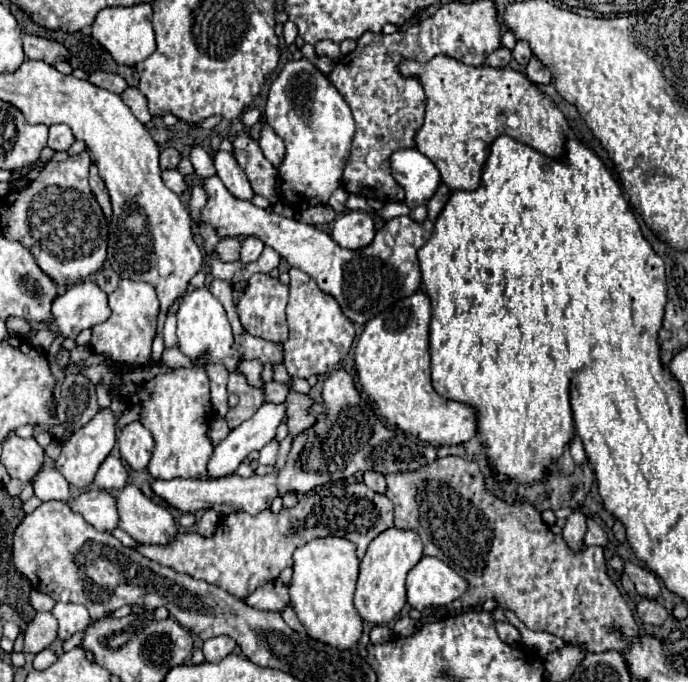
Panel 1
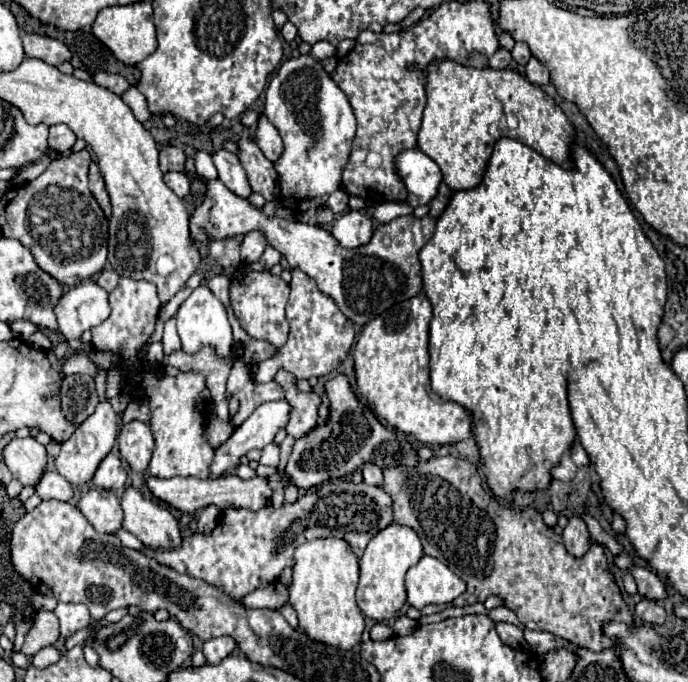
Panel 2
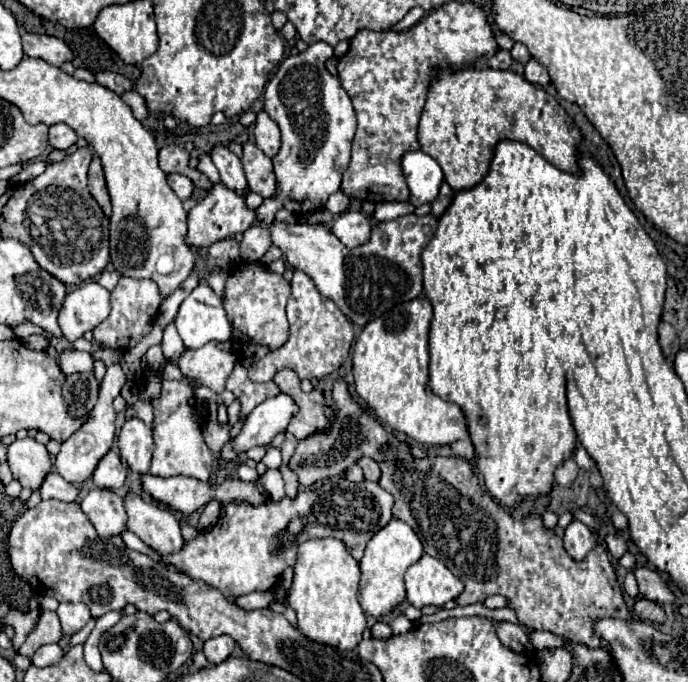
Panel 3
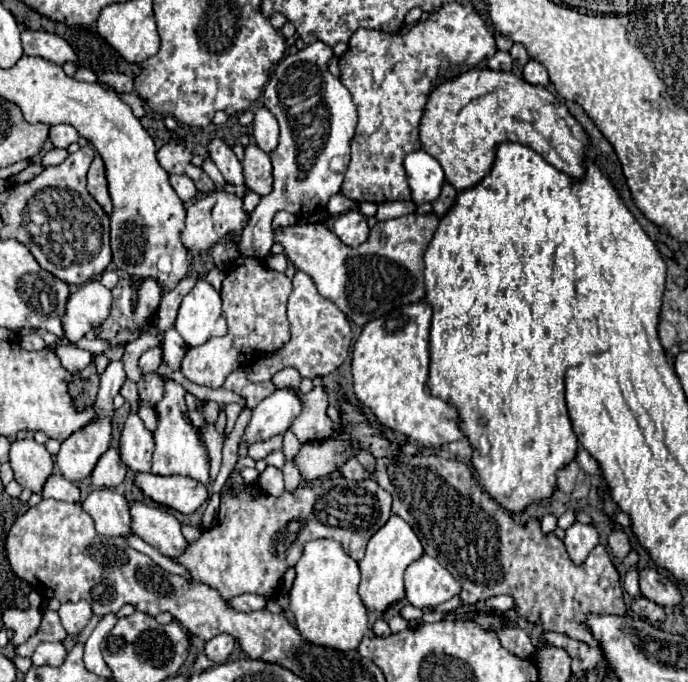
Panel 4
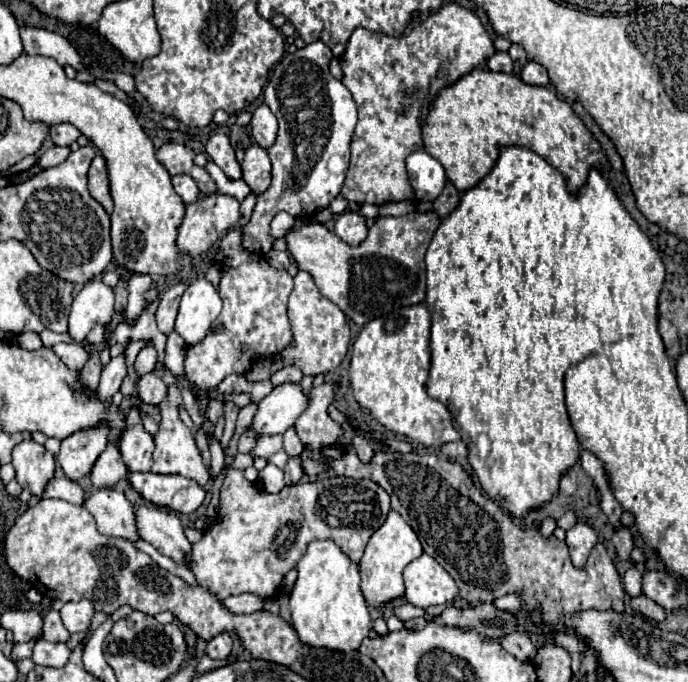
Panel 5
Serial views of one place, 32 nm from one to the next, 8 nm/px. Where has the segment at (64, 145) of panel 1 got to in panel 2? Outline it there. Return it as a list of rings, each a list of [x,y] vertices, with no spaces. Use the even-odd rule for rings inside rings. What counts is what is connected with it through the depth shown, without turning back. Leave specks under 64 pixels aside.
[[[54,124],[50,126],[50,136],[48,136],[48,146],[54,152],[68,152],[76,142],[74,132],[66,124]]]

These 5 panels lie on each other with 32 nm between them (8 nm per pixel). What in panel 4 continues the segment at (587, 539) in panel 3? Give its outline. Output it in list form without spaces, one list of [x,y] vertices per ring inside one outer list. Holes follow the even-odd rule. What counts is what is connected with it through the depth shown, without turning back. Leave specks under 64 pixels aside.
[[[574,522],[566,530],[564,546],[572,558],[574,564],[582,564],[588,556],[588,552],[598,544],[598,532],[594,526],[586,526],[580,522]]]

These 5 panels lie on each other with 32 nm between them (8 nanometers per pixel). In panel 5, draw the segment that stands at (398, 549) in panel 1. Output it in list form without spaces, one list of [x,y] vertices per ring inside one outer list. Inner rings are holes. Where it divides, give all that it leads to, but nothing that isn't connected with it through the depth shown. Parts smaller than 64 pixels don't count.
[[[390,510],[388,520],[372,534],[372,538],[366,544],[366,552],[364,552],[362,560],[358,562],[358,568],[362,574],[360,590],[364,594],[366,604],[374,606],[374,608],[382,608],[384,604],[392,602],[394,598],[402,598],[404,596],[402,572],[420,554],[422,554],[422,544],[416,536],[416,532],[404,522],[404,518],[398,512]]]

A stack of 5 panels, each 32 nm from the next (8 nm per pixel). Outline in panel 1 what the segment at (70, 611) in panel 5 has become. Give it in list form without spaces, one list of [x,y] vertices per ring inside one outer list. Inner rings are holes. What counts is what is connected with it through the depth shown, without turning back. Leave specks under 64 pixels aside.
[[[56,602],[52,616],[58,620],[58,638],[68,640],[76,632],[82,632],[90,624],[88,610],[82,604],[64,604]]]

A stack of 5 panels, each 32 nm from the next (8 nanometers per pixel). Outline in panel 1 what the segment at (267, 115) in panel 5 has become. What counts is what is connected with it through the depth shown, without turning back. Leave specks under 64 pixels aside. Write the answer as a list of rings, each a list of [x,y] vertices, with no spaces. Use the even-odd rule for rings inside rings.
[[[264,122],[264,128],[262,128],[262,136],[260,136],[260,148],[262,148],[264,156],[272,162],[274,168],[280,168],[282,166],[284,156],[286,156],[284,142],[272,132],[272,128],[268,128],[266,122]]]

